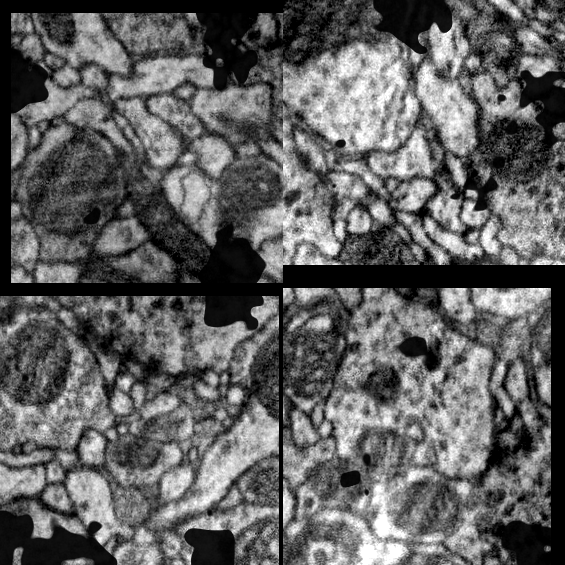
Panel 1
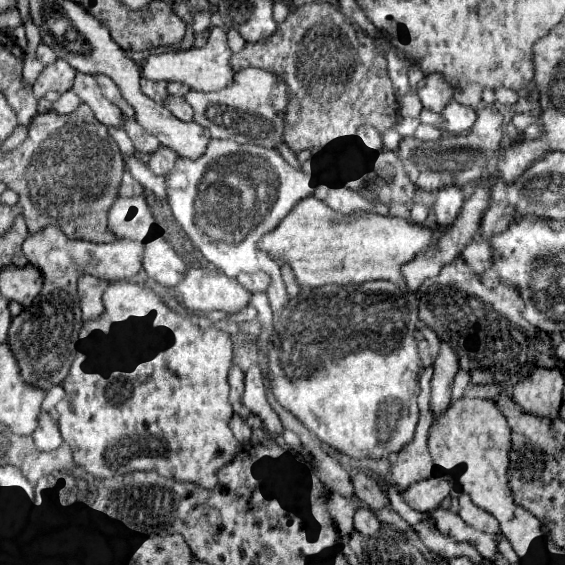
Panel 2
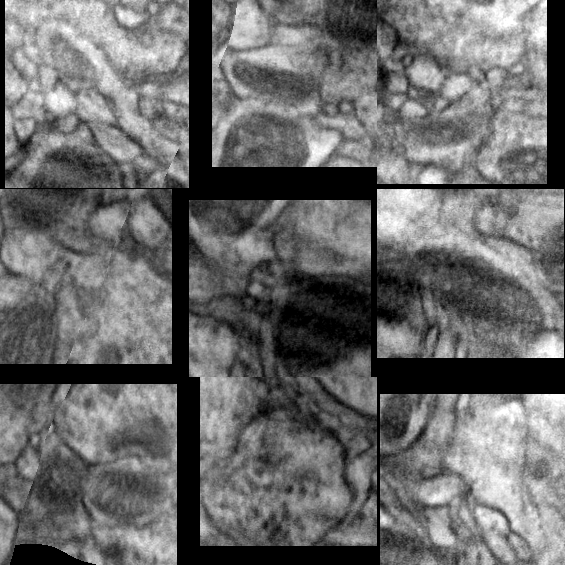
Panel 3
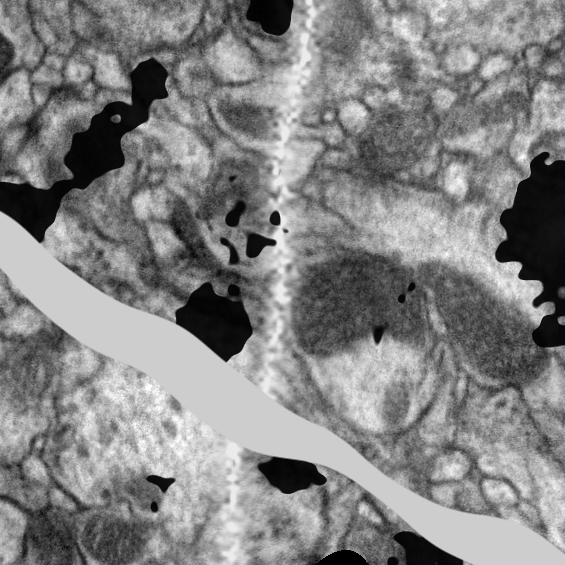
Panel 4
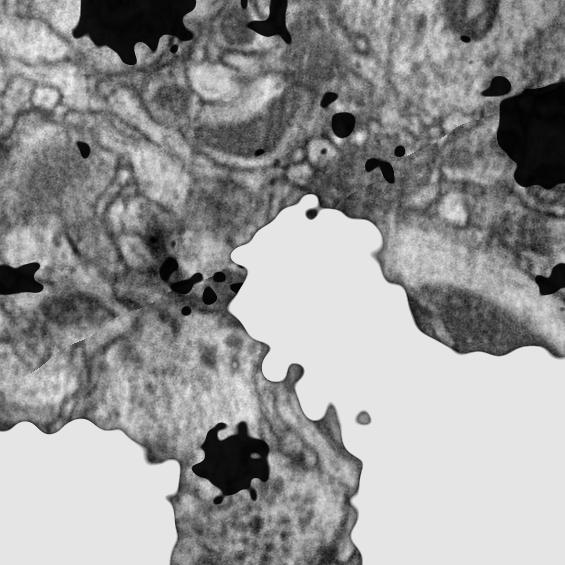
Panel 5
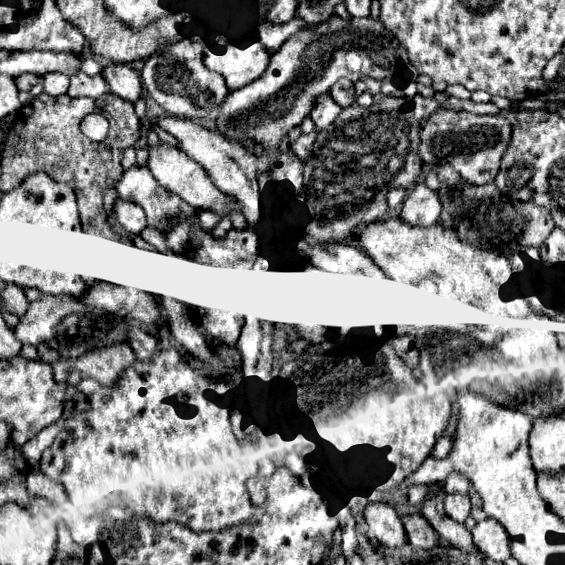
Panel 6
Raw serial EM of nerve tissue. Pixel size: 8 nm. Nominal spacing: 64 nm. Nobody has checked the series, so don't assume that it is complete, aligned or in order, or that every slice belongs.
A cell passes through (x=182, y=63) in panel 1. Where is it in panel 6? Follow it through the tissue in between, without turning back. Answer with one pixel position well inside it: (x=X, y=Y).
(x=243, y=62)

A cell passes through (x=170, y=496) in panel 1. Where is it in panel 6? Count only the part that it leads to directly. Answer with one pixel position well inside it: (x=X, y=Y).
(x=424, y=207)

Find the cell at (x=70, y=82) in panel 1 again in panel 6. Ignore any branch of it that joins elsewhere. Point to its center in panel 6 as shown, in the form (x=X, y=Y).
(x=56, y=84)

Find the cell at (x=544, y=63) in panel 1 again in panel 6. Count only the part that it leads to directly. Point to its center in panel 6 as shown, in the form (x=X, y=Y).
(x=554, y=445)

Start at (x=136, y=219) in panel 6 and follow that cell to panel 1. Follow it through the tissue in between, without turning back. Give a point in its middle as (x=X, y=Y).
(x=454, y=296)

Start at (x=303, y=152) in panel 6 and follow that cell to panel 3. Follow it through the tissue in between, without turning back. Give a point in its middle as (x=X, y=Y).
(x=356, y=130)

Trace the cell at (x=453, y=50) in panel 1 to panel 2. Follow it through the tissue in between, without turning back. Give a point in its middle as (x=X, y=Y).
(x=446, y=365)

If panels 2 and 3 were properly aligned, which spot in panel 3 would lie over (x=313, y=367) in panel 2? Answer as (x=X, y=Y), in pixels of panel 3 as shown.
(x=313, y=357)

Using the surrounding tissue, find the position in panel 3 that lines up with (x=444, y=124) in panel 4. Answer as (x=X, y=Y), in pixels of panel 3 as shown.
(x=413, y=136)

